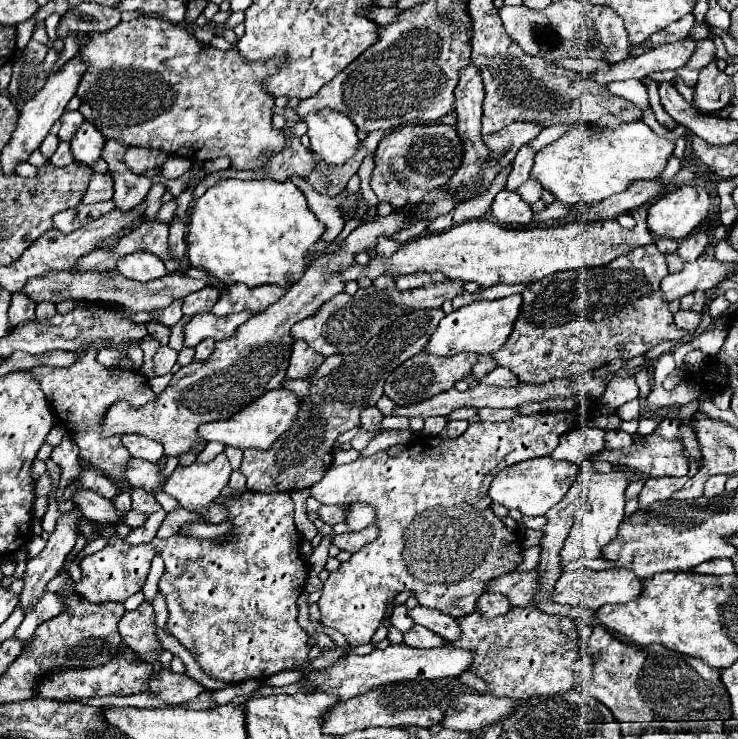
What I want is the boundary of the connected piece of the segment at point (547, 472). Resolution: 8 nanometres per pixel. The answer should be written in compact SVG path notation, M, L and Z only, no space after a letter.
M540 456L540 458L524 460L510 468L504 468L494 478L488 494L492 502L504 504L506 508L518 508L524 516L542 516L566 496L572 482L574 482L574 464L566 460L558 462L558 460L552 460L550 456Z

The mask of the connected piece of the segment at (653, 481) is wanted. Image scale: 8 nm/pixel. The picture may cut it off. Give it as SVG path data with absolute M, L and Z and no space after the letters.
M688 476L684 478L650 478L646 480L640 496L638 496L638 504L640 508L650 508L654 502L660 502L660 500L668 500L670 494L674 490L680 490L680 486L688 480Z

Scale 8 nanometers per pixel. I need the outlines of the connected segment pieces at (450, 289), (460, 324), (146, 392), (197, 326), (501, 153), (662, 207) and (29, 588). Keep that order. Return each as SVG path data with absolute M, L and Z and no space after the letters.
M382 274L372 280L376 288L386 290L394 302L402 302L402 306L414 306L418 308L440 308L446 300L452 300L464 292L464 280L444 280L444 282L430 282L426 286L420 286L416 290L400 292L394 286L394 280L390 274Z
M508 296L508 298L500 298L500 300L492 300L492 302L480 300L480 302L462 306L440 320L438 328L434 330L434 334L430 334L428 344L422 352L434 354L434 356L446 356L446 358L460 354L460 352L492 354L506 342L506 338L512 330L514 318L518 316L520 304L522 304L520 296Z
M88 350L74 366L68 368L52 368L52 366L36 366L32 368L34 378L38 378L42 392L46 394L46 400L52 408L54 418L58 424L66 430L70 430L70 438L80 448L80 458L86 460L92 468L100 468L108 478L114 482L126 480L126 468L130 462L128 450L122 446L122 436L102 436L102 422L106 416L106 410L120 400L130 402L134 408L144 406L146 402L154 400L156 394L150 390L148 380L138 370L126 370L126 368L106 368L96 360L96 352Z
M242 310L236 314L228 316L216 316L216 314L200 314L194 316L186 326L184 326L184 346L196 346L198 342L212 338L212 340L224 340L232 338L238 330L240 324L244 324L248 318L252 318L250 310Z
M512 122L510 126L502 128L500 132L484 136L484 142L490 144L490 156L492 156L492 160L488 162L488 168L486 168L486 180L492 180L496 176L498 168L508 166L514 160L518 148L522 144L534 140L540 132L542 132L540 124Z
M684 184L662 194L648 210L648 230L656 238L686 238L708 214L710 196L702 184Z
M74 512L72 514L62 514L60 520L56 522L54 534L46 542L46 548L36 558L30 558L28 560L26 572L24 572L24 578L22 578L24 580L24 590L20 592L20 602L18 602L24 612L28 612L44 596L46 584L60 572L60 568L64 564L64 558L74 548L74 544L76 544L76 518L78 518L78 514L74 514Z

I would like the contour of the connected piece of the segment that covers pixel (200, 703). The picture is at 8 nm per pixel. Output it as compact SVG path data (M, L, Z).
M202 692L200 696L196 696L194 700L188 700L184 704L180 704L182 708L210 708L210 704L214 702L214 694L210 692Z

